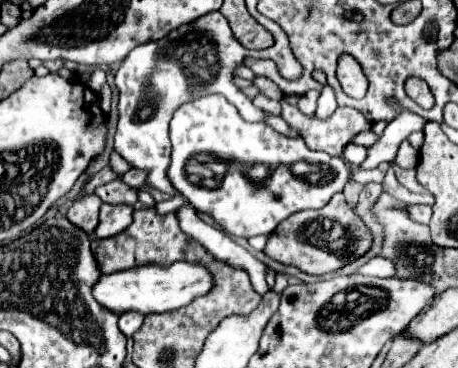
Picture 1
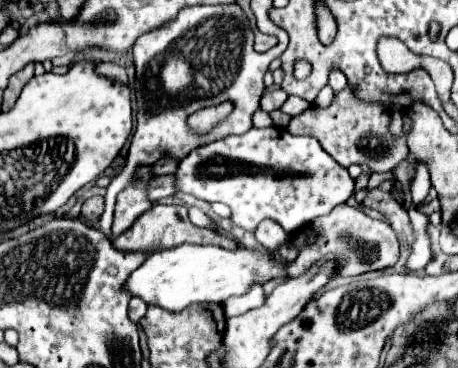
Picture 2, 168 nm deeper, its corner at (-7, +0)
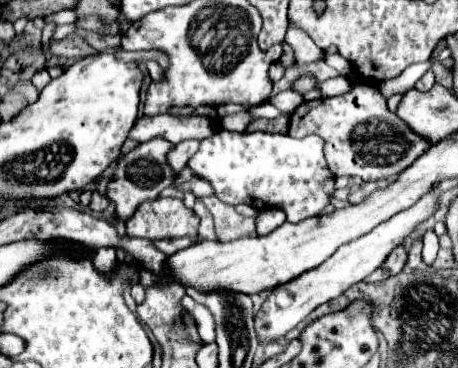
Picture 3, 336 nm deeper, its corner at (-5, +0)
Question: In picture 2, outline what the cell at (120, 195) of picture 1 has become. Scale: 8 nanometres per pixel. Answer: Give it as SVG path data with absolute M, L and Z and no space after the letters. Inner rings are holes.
M162 175L162 177L156 177L154 181L148 183L148 195L152 201L170 197L174 193L176 193L176 187L172 185L172 175Z

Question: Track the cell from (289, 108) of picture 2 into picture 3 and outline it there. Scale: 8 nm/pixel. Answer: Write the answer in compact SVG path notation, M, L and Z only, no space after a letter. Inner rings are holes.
M265 101L264 103L260 103L260 105L251 107L249 113L252 115L254 119L257 118L275 119L283 115L283 113L281 113L269 101Z

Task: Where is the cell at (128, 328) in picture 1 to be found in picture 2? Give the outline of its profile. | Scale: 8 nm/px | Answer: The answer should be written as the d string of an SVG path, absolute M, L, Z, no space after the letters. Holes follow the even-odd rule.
M132 297L132 299L130 299L130 319L132 319L134 323L138 323L138 321L144 317L146 307L148 307L148 305L144 305L144 301L140 301L140 297Z

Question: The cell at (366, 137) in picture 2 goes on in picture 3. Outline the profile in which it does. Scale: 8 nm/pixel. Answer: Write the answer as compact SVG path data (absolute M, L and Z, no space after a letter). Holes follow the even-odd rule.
M352 83L350 91L330 99L304 101L292 113L288 133L292 137L306 137L310 131L324 139L324 155L336 177L350 175L364 181L396 177L430 147L430 143L412 133L398 115L388 111L386 97L380 89L366 83Z

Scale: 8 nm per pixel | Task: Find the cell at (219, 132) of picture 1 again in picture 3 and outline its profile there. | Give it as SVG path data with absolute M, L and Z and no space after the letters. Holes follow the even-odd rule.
M218 129L200 141L200 149L188 161L188 167L212 185L214 195L222 203L246 203L258 211L278 207L290 223L322 215L336 191L336 179L326 165L318 135L294 139L284 133L234 133Z

